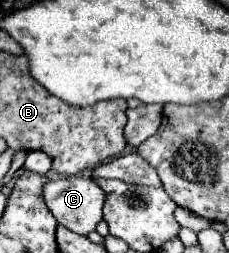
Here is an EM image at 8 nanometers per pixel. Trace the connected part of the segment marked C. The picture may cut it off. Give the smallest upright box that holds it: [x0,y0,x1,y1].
[44,175,105,235]

